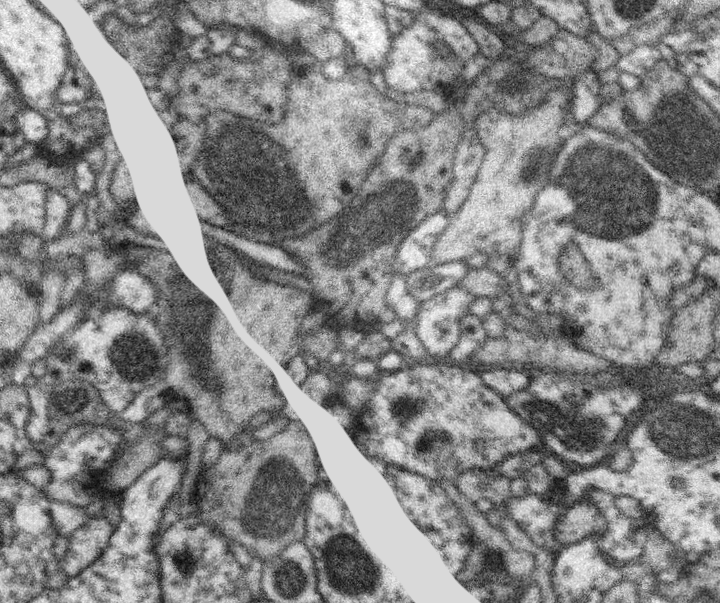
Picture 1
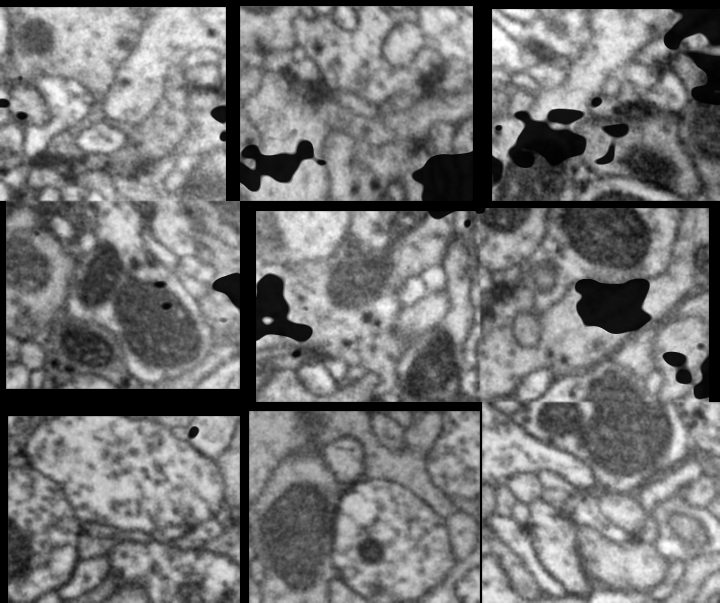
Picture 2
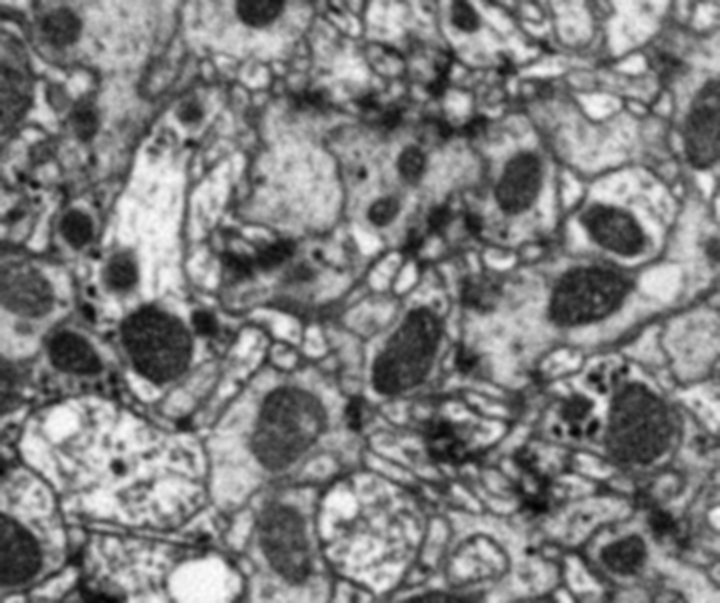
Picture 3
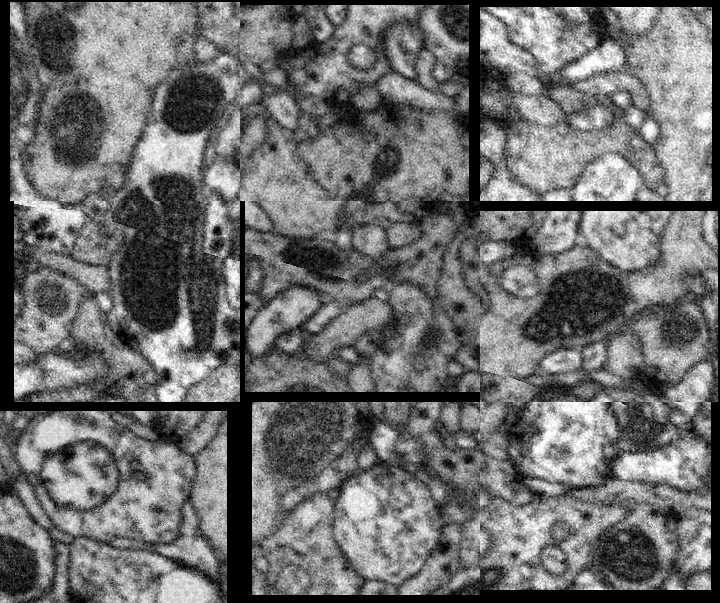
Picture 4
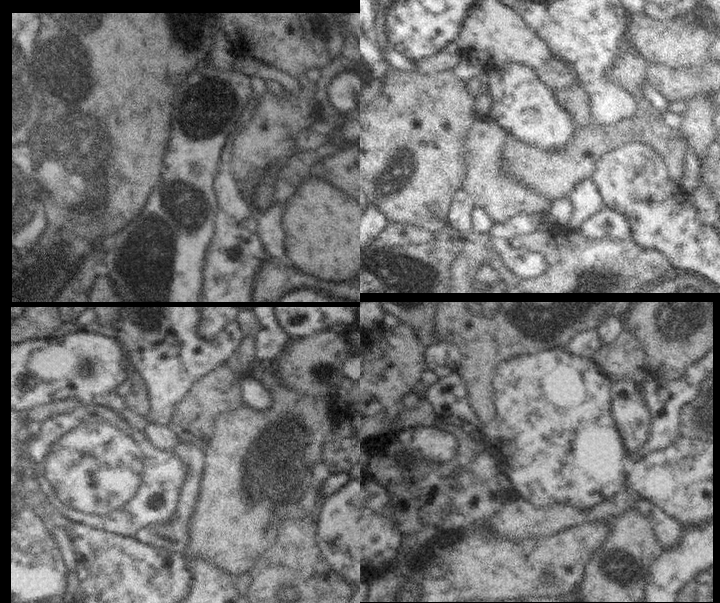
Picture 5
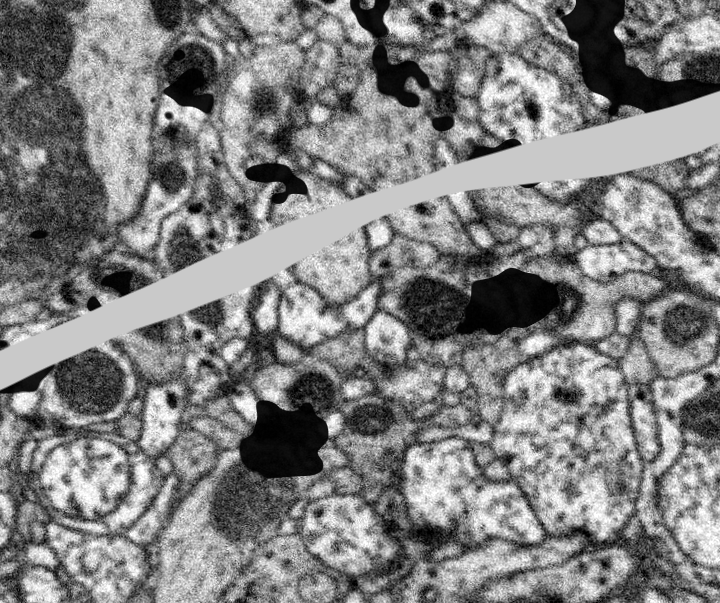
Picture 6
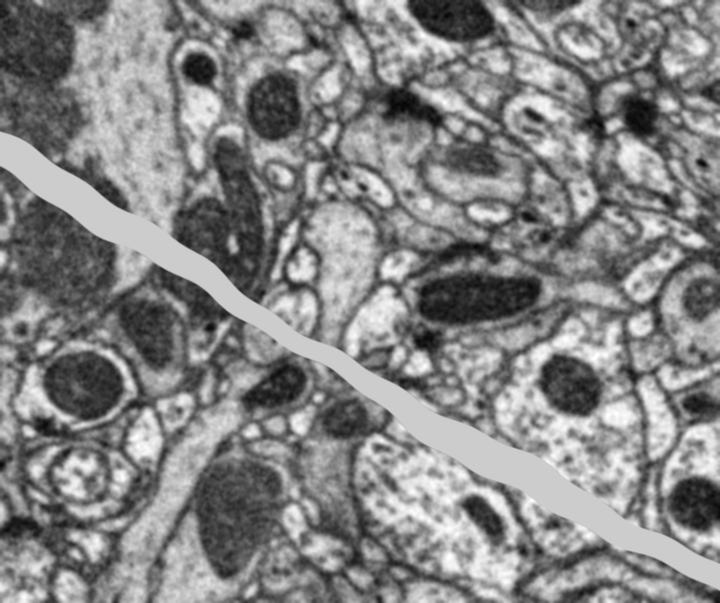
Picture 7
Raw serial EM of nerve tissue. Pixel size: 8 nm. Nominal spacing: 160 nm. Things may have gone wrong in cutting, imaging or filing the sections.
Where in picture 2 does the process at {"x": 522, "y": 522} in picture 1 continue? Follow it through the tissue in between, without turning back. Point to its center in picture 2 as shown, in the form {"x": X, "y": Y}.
{"x": 555, "y": 539}

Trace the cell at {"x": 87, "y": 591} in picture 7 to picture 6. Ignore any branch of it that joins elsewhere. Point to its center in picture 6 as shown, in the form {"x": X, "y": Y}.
{"x": 41, "y": 588}

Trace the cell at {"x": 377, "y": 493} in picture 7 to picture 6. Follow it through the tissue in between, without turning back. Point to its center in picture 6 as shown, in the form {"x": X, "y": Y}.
{"x": 446, "y": 493}

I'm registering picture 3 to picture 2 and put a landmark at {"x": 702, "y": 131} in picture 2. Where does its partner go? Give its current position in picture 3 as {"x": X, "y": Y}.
{"x": 693, "y": 126}

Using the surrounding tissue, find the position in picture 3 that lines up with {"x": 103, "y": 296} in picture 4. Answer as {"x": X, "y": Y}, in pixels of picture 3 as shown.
{"x": 78, "y": 292}

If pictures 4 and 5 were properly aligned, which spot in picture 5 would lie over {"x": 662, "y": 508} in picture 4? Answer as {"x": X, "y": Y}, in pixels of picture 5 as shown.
{"x": 652, "y": 516}

